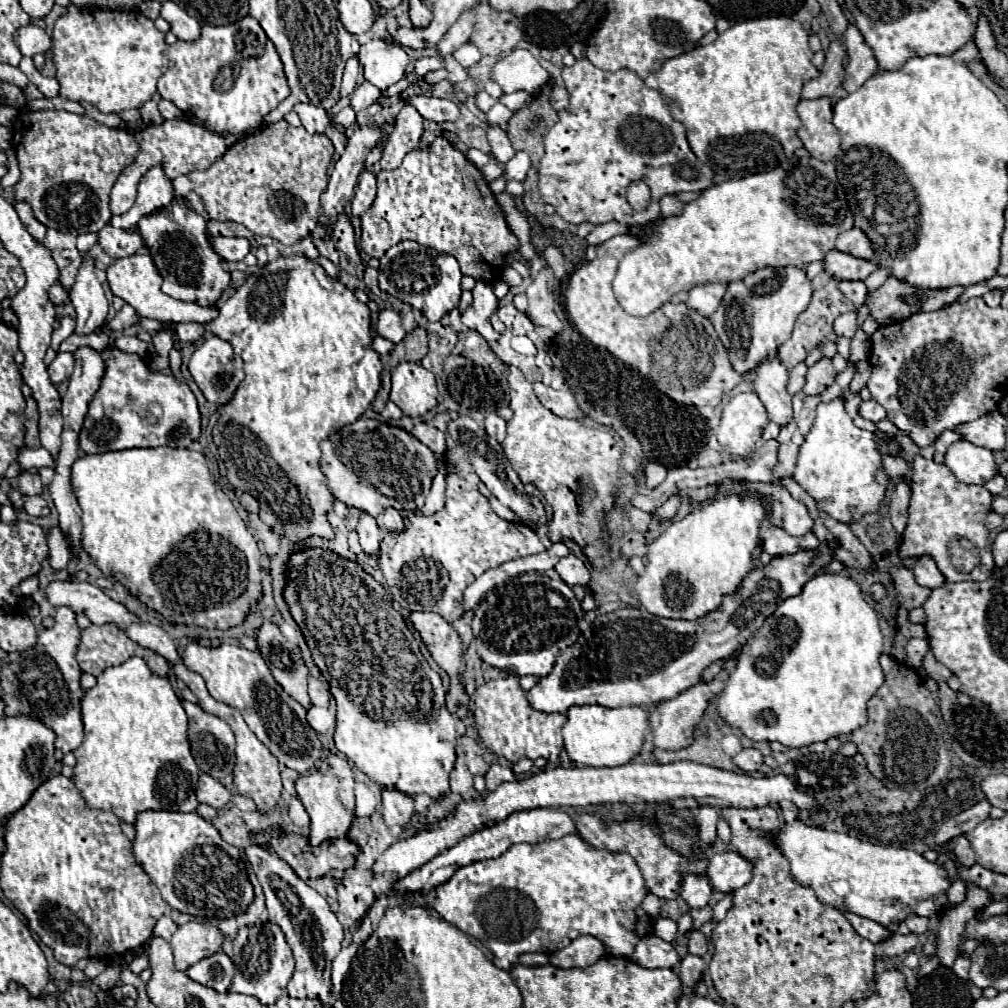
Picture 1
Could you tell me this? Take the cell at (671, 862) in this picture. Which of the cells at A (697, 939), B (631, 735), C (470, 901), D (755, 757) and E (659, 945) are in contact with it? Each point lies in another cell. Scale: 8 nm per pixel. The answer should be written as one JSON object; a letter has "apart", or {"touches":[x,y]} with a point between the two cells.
{"A":"apart","B":"apart","C":{"touches":[617,852]},"D":"apart","E":"apart"}

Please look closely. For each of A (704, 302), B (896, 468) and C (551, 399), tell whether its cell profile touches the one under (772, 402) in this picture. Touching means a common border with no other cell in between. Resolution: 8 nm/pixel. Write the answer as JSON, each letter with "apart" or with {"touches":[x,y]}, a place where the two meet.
{"A":"apart","B":"apart","C":"apart"}

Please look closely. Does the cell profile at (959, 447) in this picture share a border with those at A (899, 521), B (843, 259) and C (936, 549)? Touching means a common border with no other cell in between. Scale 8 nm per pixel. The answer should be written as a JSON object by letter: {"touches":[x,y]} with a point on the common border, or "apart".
{"A":"apart","B":"apart","C":{"touches":[958,479]}}

